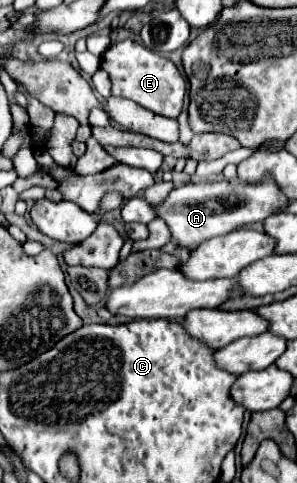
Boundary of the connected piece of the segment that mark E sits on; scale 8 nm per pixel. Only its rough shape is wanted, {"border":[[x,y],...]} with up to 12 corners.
{"border":[[126,39],[100,67],[112,95],[176,119],[186,80],[170,59]]}

